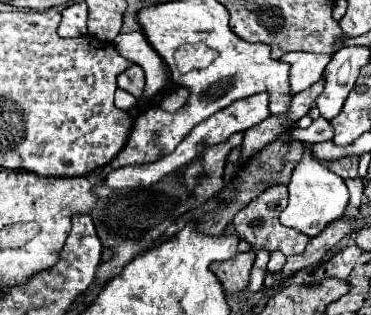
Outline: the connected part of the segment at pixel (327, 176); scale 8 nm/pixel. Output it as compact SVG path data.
M304 152L302 160L296 164L292 178L288 182L288 206L280 212L282 226L294 228L308 238L318 236L330 222L338 220L348 206L348 188L344 180L330 172L326 164L310 158L310 152Z

